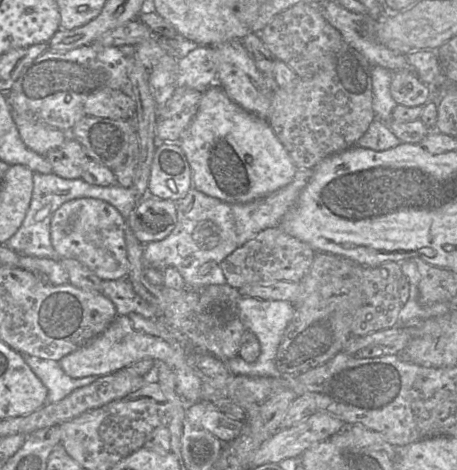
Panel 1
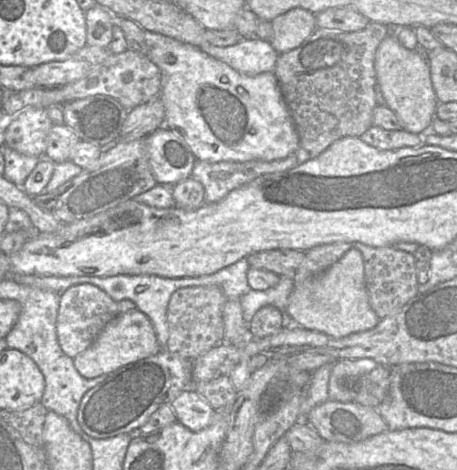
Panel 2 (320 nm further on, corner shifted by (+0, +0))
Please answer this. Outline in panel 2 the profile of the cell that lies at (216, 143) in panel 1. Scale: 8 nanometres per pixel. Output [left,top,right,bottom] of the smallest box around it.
[144,31,299,163]

